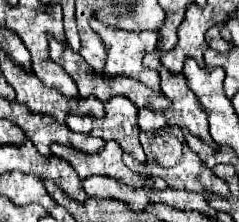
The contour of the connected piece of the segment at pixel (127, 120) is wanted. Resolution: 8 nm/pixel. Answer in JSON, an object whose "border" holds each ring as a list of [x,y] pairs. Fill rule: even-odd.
{"border":[[[114,96],[104,104],[106,118],[96,120],[90,116],[68,116],[66,126],[72,132],[82,132],[102,140],[116,140],[124,152],[134,160],[146,162],[146,154],[140,146],[140,130],[136,124],[138,108],[124,96]]]}

